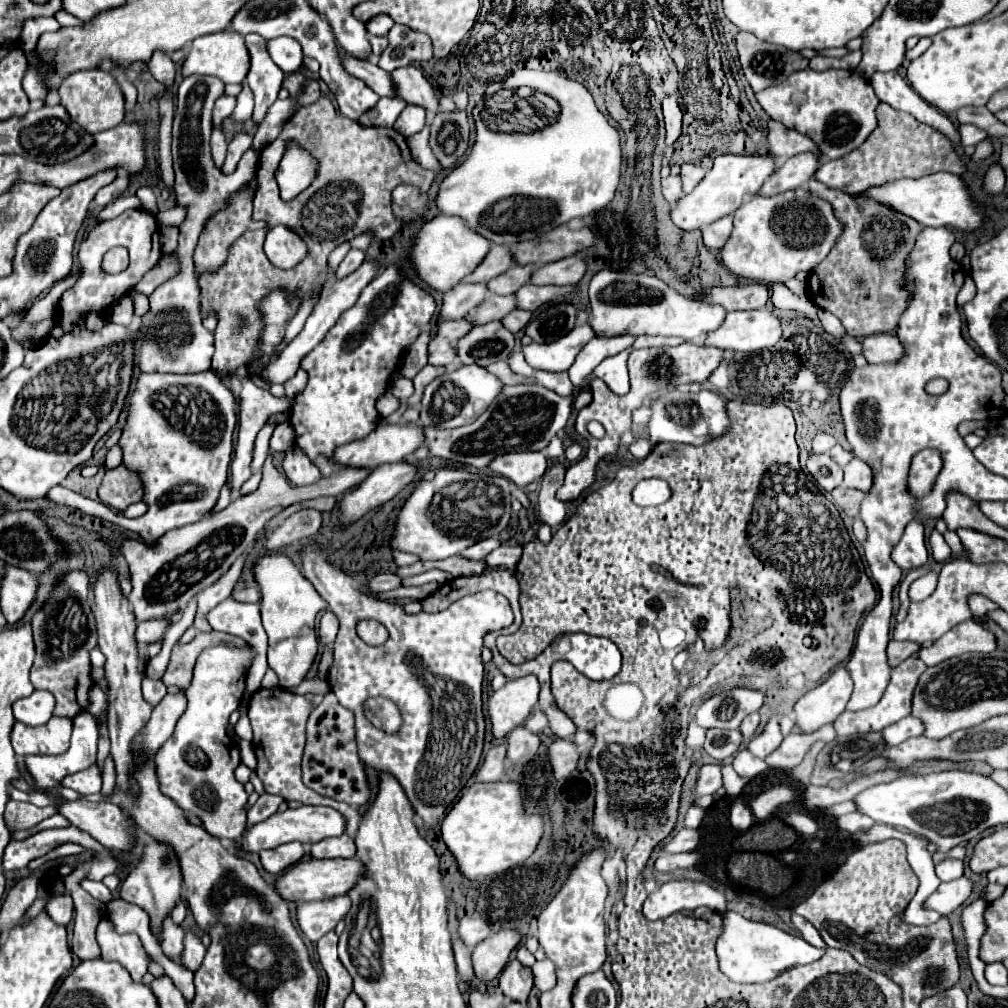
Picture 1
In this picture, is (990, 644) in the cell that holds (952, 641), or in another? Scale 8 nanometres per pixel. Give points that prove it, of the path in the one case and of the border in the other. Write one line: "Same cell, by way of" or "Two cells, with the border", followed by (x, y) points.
Same cell, by way of (971, 645)

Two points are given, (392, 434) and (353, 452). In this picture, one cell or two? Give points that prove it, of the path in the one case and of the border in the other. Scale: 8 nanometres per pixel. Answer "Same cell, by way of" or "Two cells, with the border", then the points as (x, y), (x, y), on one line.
Same cell, by way of (372, 442)

